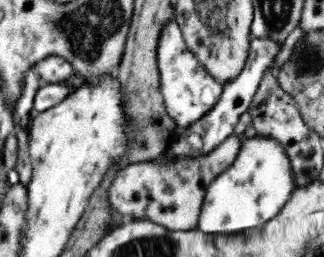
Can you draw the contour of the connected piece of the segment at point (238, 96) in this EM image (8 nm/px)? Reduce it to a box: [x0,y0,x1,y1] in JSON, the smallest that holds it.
[162,37,282,158]

